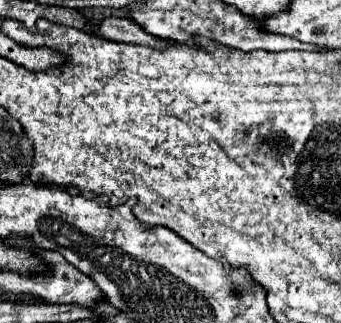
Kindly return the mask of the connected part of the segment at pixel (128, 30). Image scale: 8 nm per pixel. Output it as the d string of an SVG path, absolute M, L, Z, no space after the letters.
M105 17L99 25L99 35L111 41L123 41L123 43L145 43L145 45L157 45L163 43L163 39L155 39L149 33L145 33L135 21L121 19L121 17Z

